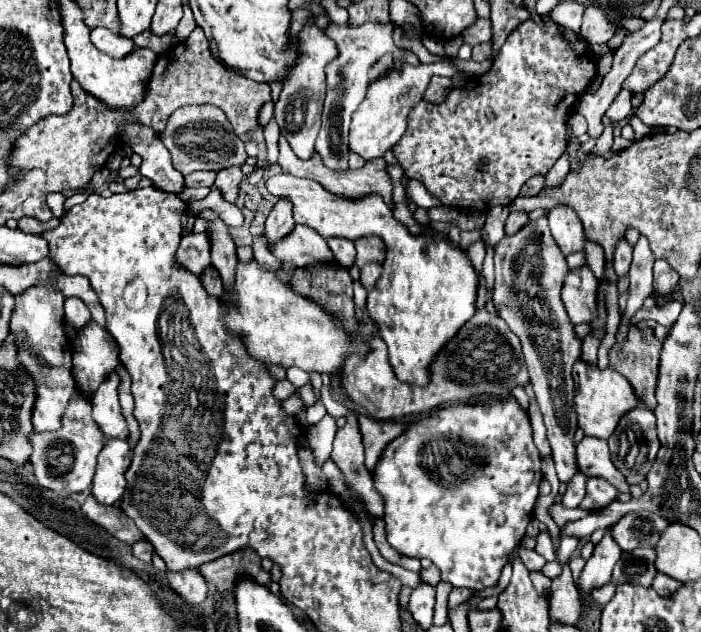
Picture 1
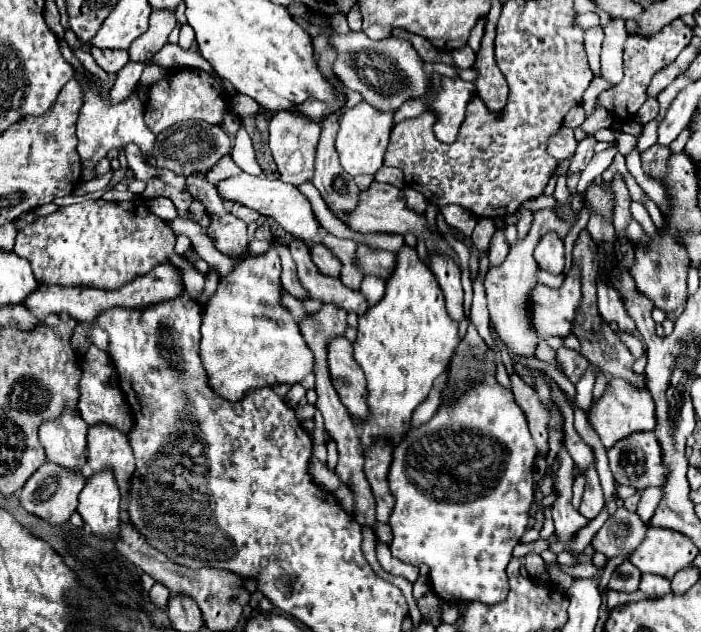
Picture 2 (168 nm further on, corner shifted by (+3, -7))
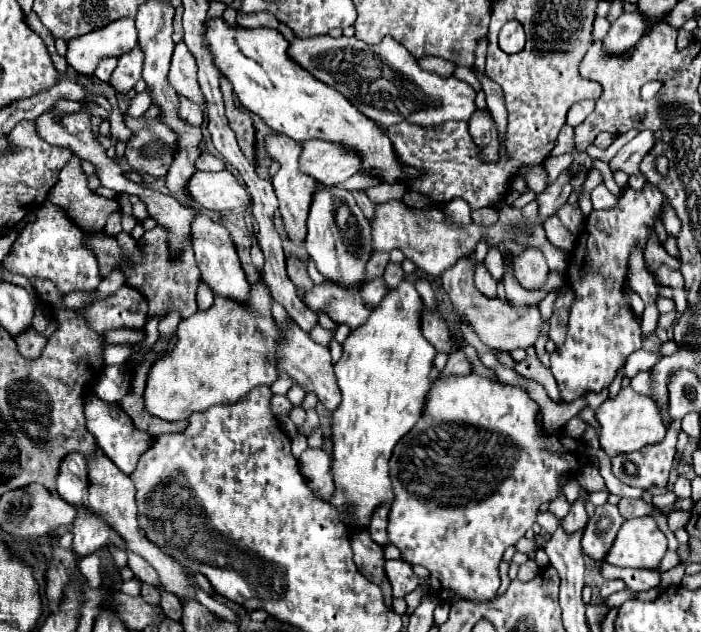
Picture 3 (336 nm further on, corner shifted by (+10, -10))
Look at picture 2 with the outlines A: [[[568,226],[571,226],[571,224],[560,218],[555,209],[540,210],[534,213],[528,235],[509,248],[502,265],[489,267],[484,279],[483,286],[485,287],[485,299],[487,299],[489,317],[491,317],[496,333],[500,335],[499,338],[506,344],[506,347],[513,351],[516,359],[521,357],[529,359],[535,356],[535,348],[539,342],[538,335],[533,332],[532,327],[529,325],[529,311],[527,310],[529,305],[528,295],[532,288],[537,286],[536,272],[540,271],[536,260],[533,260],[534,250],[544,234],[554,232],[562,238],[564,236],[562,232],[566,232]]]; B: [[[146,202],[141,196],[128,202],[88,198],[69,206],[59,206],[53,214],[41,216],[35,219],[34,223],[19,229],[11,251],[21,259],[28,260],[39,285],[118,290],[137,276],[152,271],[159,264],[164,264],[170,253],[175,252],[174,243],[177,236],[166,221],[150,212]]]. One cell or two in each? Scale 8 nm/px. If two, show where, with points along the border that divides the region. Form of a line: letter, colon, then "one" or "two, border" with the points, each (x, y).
A: one
B: one

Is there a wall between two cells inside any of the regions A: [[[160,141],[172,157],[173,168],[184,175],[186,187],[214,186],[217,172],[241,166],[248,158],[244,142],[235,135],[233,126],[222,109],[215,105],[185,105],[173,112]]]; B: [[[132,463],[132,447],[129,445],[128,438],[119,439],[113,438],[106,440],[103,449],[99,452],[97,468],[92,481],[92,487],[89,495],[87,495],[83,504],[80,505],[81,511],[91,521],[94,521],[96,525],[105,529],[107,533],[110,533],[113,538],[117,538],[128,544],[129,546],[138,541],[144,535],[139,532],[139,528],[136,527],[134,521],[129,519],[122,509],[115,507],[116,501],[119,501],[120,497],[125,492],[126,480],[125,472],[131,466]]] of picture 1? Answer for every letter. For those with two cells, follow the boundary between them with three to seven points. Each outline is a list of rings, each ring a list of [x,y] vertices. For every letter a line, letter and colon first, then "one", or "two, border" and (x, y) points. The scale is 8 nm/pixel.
A: two, border (216, 172), (198, 170), (184, 175)
B: two, border (90, 491), (100, 502), (112, 505)

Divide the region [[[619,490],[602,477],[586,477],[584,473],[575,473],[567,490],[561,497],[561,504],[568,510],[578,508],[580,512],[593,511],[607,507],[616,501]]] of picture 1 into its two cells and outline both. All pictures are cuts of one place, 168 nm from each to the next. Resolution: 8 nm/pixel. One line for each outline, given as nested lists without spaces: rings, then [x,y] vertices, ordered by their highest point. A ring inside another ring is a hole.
[[[581,472],[575,473],[572,481],[567,484],[567,490],[561,497],[561,504],[568,510],[575,510],[581,501],[585,498],[586,494],[586,475]]]
[[[588,477],[586,482],[585,498],[578,505],[578,510],[584,513],[607,507],[616,501],[619,490],[602,477]]]

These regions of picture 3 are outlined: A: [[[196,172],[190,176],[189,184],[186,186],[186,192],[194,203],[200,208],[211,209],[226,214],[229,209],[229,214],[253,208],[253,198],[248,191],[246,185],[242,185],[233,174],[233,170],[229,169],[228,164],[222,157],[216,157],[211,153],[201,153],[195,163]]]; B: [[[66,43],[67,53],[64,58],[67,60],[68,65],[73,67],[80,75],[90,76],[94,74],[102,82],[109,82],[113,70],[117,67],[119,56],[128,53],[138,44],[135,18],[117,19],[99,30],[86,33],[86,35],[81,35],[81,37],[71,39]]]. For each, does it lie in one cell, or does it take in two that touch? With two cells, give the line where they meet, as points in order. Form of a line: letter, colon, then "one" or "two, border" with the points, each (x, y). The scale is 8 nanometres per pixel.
A: two, border (228, 169), (214, 172), (196, 171)
B: two, border (118, 57), (103, 57), (96, 64), (94, 73)

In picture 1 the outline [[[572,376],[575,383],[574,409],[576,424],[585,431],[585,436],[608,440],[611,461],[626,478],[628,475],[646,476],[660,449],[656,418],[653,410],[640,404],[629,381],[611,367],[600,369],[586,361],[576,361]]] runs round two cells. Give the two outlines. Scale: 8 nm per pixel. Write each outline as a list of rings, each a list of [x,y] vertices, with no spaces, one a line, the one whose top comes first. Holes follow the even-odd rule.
[[[581,359],[576,361],[576,365],[573,365],[571,373],[574,379],[573,383],[575,383],[573,401],[577,426],[585,431],[585,436],[608,440],[623,414],[640,405],[635,391],[631,388],[629,381],[610,366],[600,369],[597,363],[587,363]]]
[[[640,404],[623,414],[617,423],[613,434],[608,439],[611,461],[615,468],[626,478],[628,475],[642,474],[646,476],[660,449],[660,441],[657,434],[656,418],[653,410],[646,409]]]

